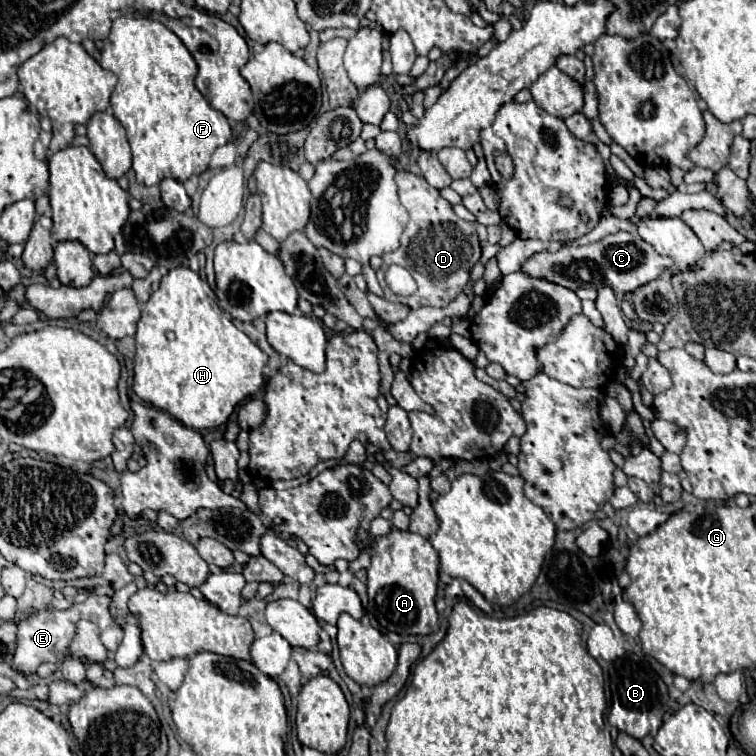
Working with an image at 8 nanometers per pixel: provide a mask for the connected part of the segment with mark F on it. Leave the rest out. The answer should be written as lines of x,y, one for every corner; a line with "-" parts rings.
148,17
114,19
112,31
104,39
100,65
118,77
110,105
128,133
140,185
158,185
166,177
184,183
190,175
204,173
212,151
230,141
228,119
210,107
194,85
198,73
194,57
162,23

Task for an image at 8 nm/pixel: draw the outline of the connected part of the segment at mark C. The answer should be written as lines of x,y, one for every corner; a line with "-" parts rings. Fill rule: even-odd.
618,231
614,235
604,237
598,243
590,243
584,247
562,247
556,253
536,253
522,265
522,271
532,277
544,277
568,289
576,289
576,287
600,289
608,285
616,293
632,293
640,285
660,277
672,263
674,261
670,261
670,257
662,257
654,253
654,247
642,241
642,237
626,231

